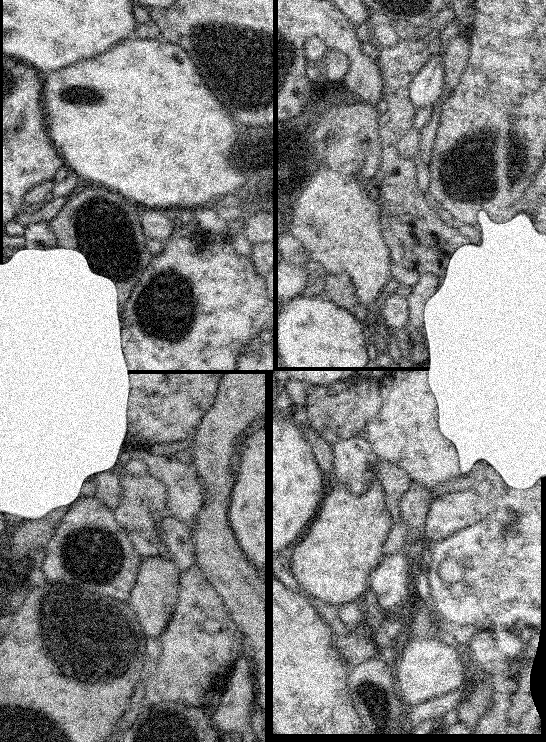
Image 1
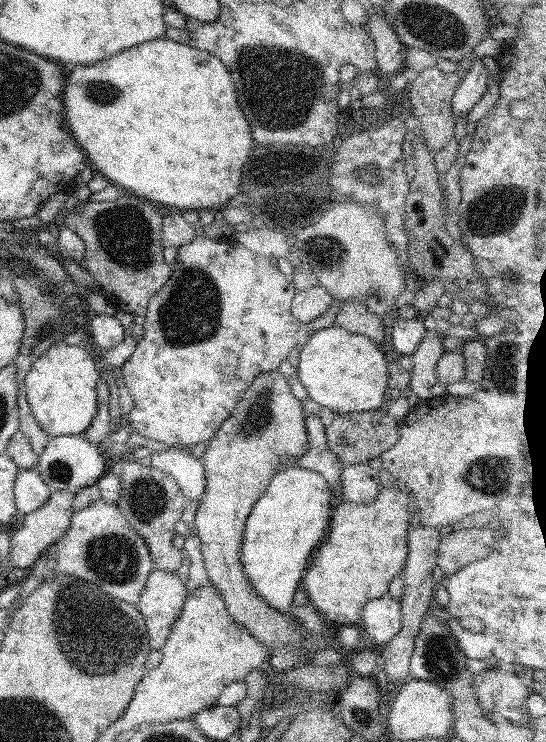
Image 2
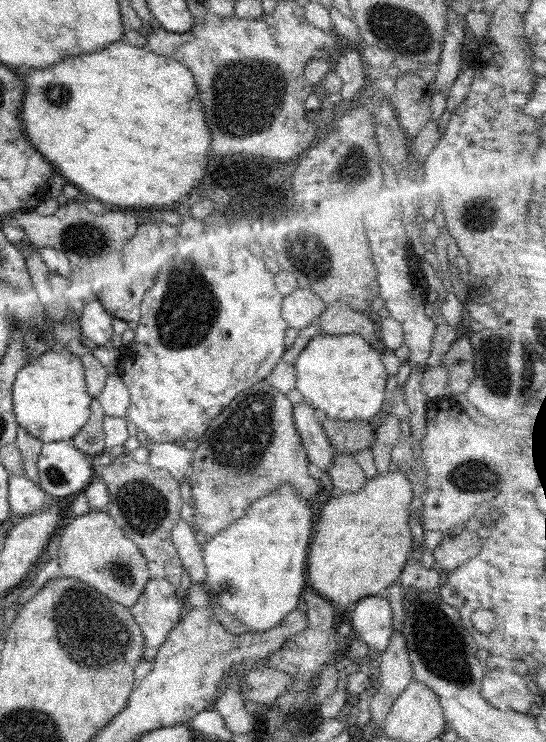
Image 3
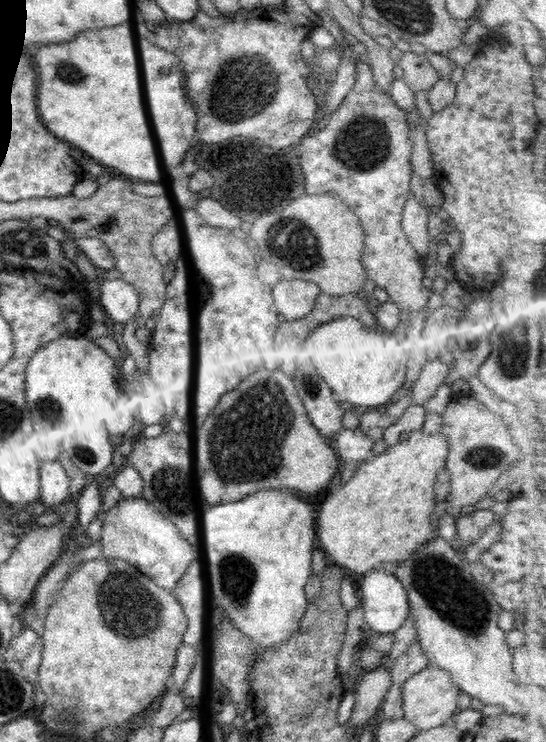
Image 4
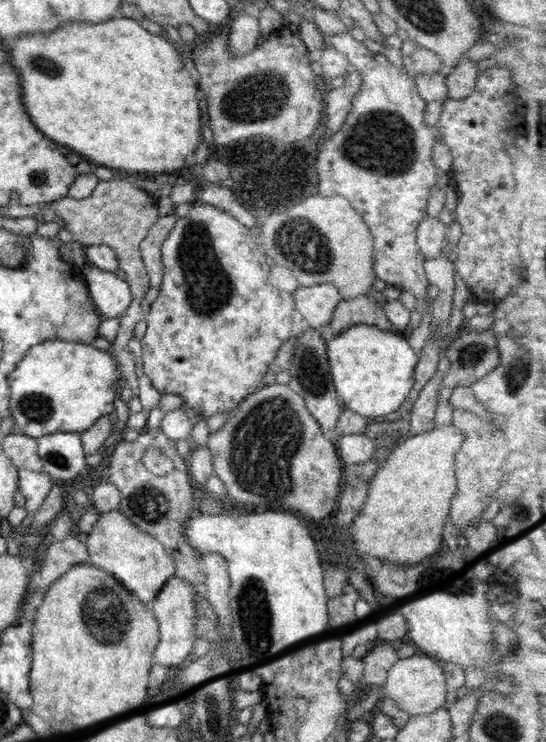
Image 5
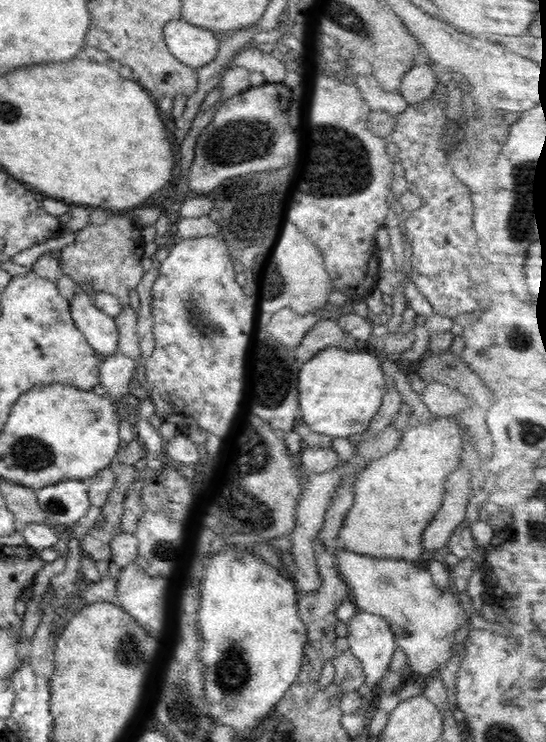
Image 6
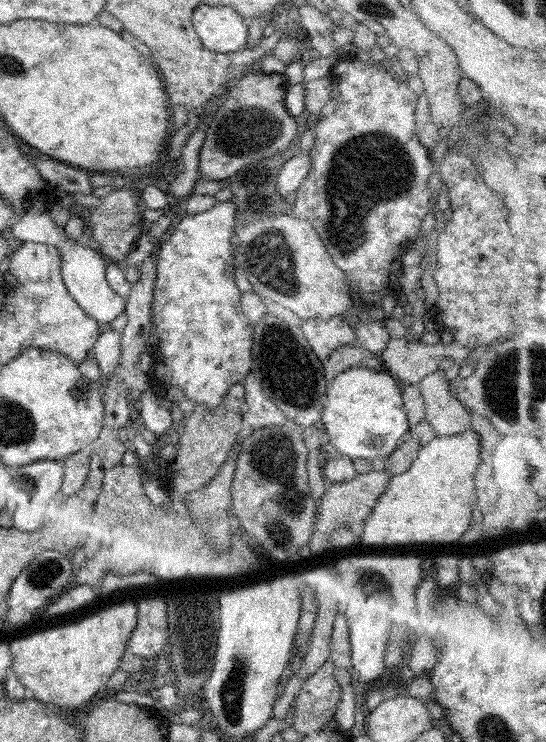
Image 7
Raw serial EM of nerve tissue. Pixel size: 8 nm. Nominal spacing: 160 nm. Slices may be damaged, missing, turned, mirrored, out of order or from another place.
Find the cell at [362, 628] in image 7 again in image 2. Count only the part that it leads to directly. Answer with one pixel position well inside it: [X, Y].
[382, 618]

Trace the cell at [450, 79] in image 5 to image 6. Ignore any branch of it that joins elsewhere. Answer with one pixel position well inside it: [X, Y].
[420, 83]

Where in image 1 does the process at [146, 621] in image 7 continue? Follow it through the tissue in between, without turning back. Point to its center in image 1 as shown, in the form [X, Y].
[154, 598]

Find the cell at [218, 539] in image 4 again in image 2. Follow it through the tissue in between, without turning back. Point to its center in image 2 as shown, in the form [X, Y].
[285, 524]

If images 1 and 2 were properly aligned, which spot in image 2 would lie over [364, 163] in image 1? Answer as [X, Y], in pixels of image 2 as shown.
[394, 190]

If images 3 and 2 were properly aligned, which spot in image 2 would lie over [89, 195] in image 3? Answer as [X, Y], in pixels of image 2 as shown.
[115, 185]

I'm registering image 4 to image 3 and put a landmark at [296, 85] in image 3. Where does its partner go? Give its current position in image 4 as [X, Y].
[301, 64]

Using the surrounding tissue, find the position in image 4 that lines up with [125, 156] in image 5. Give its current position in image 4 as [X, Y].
[134, 154]

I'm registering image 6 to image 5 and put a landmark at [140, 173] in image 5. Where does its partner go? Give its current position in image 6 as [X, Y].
[125, 217]

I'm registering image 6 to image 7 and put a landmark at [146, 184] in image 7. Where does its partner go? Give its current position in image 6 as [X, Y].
[136, 207]

